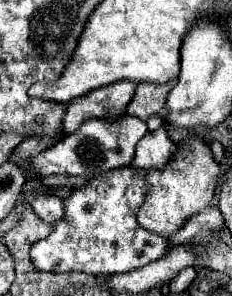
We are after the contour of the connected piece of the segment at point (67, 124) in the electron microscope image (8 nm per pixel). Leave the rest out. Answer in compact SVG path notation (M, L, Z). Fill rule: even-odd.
M122 80L122 82L114 82L110 86L96 88L92 92L84 94L82 98L72 100L68 104L68 110L64 116L64 132L70 134L70 132L78 130L86 120L102 118L110 110L124 110L126 104L134 96L134 88L136 88L136 82Z

